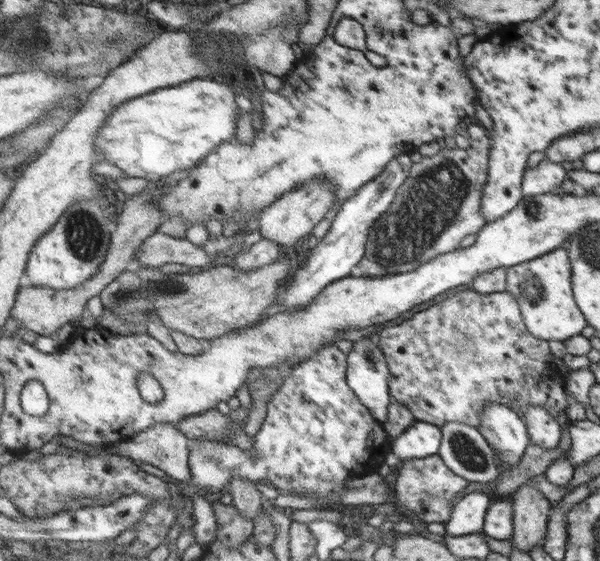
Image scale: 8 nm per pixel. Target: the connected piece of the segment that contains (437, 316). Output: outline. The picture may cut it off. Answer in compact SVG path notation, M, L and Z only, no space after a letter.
M467 289L427 311L417 313L400 325L383 327L379 331L378 345L385 352L391 370L389 385L393 401L404 403L417 420L440 428L449 422L476 428L485 402L505 404L515 412L519 408L522 411L527 404L543 406L555 418L567 405L561 377L557 377L545 361L549 353L547 343L527 333L517 302L507 291L480 294Z

